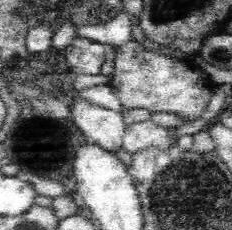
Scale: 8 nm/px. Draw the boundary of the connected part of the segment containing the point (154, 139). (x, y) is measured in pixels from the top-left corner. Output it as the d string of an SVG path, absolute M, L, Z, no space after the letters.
M151 120L129 124L122 137L121 148L128 153L135 153L150 145L168 148L171 143L167 130L151 123Z

